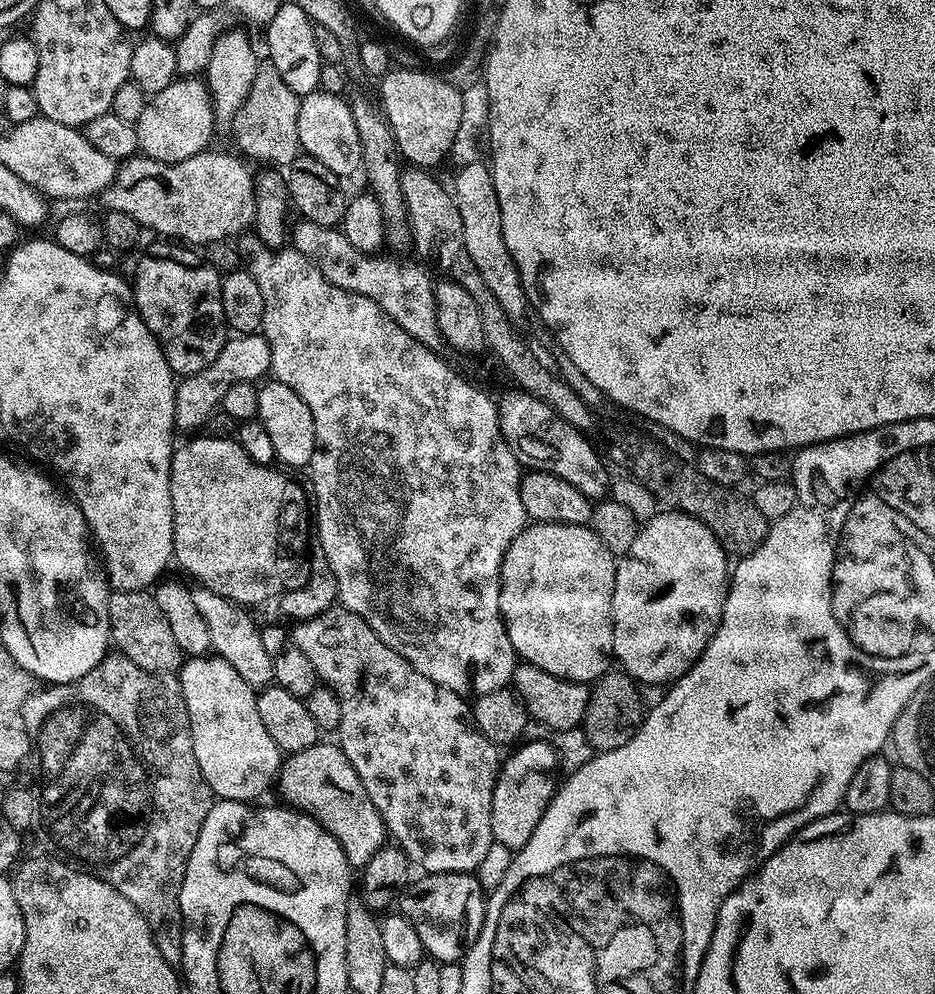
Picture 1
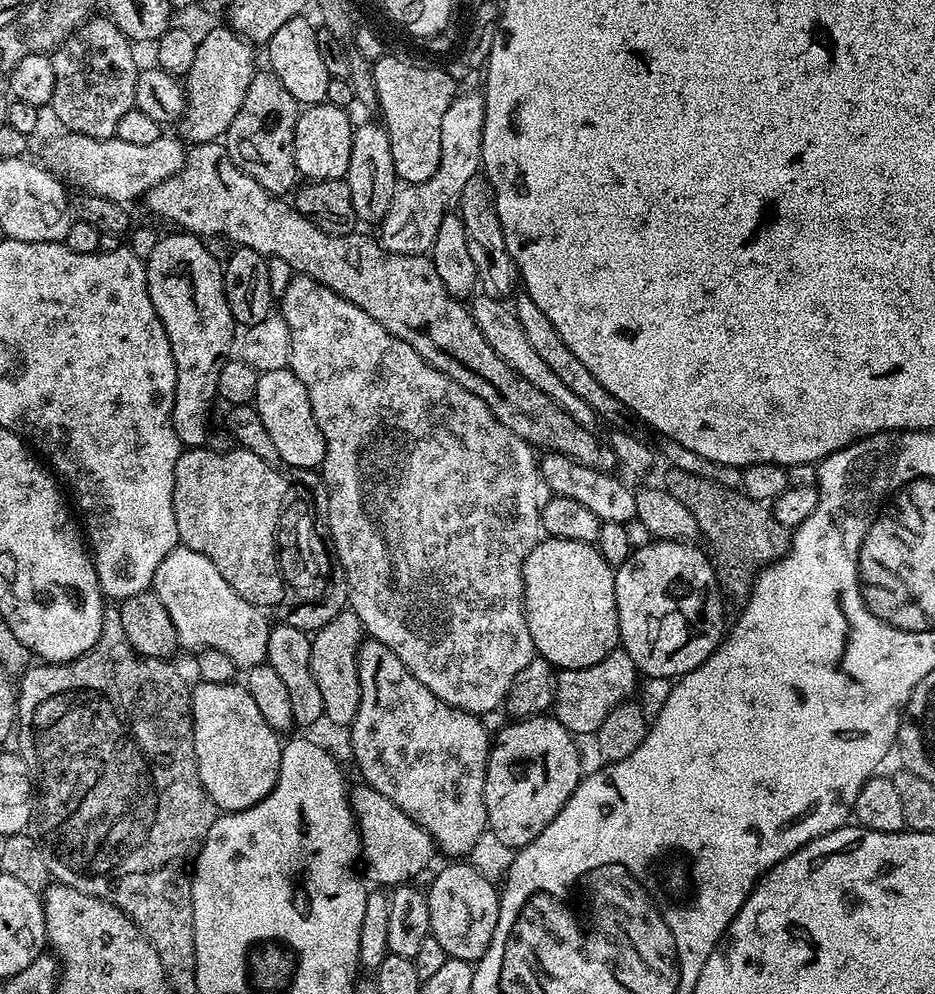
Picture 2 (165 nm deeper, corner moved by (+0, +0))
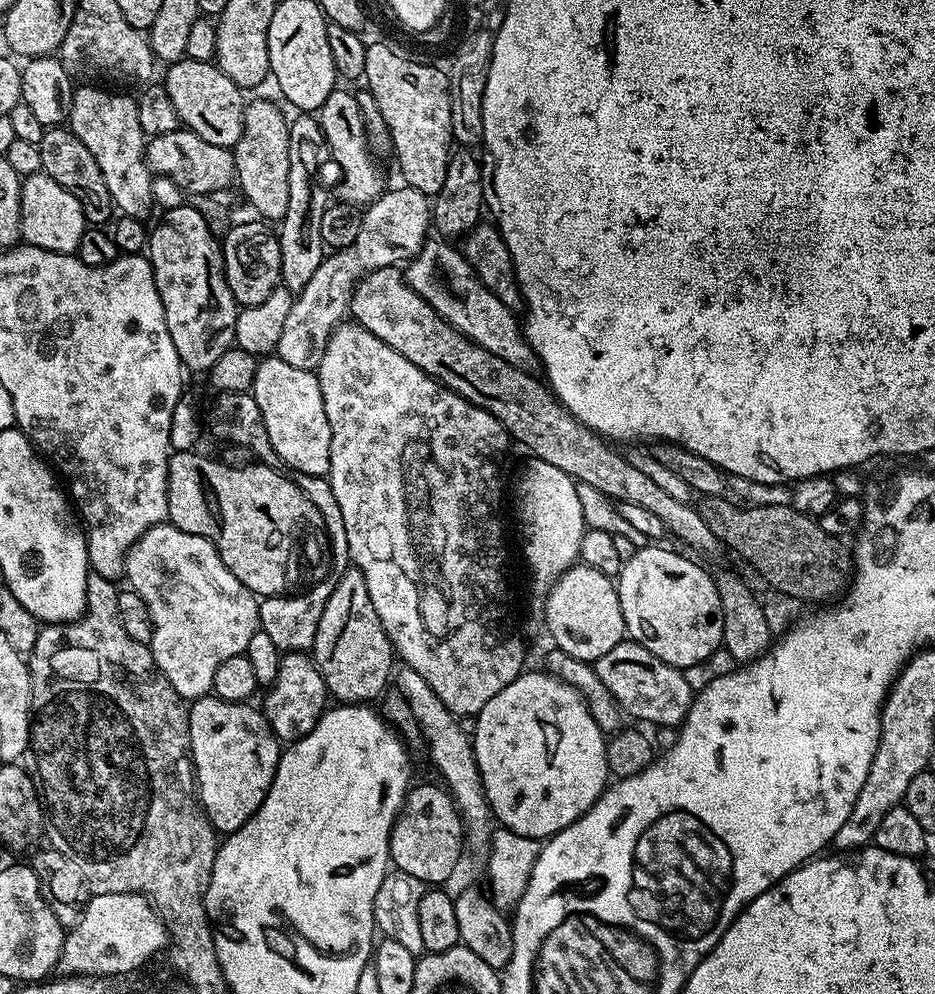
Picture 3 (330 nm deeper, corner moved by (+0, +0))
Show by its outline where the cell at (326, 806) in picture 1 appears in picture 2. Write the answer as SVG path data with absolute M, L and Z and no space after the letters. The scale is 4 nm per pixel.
M363 782L357 785L357 788L355 785L351 789L350 799L360 829L363 875L369 881L372 879L376 886L399 886L415 881L415 876L431 862L432 855L437 855L438 849L432 835L413 822L405 812L398 810L386 794L378 794L378 790Z

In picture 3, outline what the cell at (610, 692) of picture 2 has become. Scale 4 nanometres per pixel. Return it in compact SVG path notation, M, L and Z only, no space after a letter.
M625 638L620 641L618 646L614 646L614 650L602 654L602 658L594 661L594 667L598 674L598 678L602 680L607 690L616 699L620 705L620 709L624 714L633 716L636 720L645 720L651 726L670 726L676 728L683 724L686 714L692 705L692 697L694 688L688 685L688 680L681 669L670 666L666 662L662 662L662 658L654 658L654 654L650 654L650 650L646 650L646 646L636 643L631 638Z

